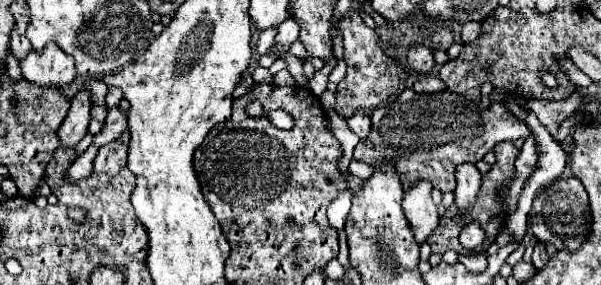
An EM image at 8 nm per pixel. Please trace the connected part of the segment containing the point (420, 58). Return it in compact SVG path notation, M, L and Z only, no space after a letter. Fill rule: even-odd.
M413 46L407 54L407 60L409 60L409 66L415 70L415 72L421 72L421 74L427 74L431 72L431 68L435 66L435 60L433 60L433 52L427 48L427 46Z

